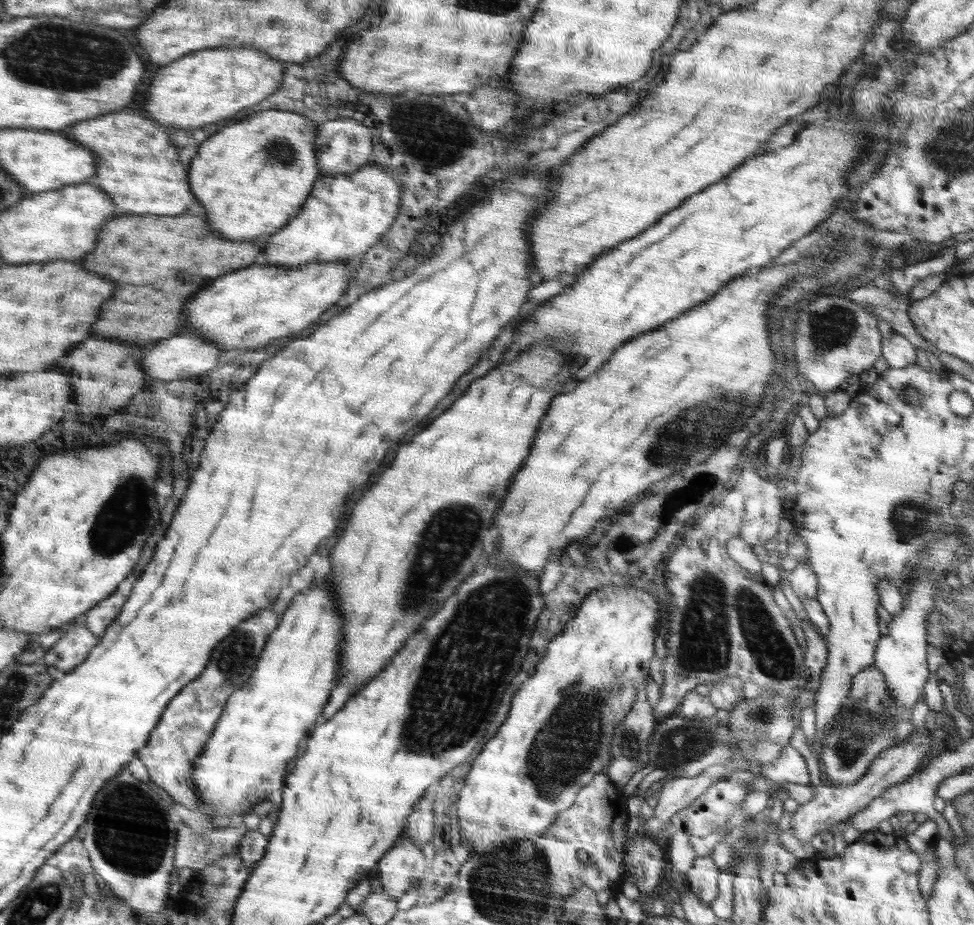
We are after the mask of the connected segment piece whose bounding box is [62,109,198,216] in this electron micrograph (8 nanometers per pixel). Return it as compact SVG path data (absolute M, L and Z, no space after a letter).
M121 109L96 116L95 119L84 120L62 131L95 152L96 159L99 160L98 174L92 176L90 182L99 185L111 196L120 214L174 216L186 212L188 206L198 204L188 183L188 169L180 163L178 151L169 141L168 135L171 131L164 129L148 115L136 110Z

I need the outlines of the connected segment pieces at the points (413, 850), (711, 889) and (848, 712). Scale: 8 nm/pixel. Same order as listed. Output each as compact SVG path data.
M404 833L400 839L404 846L393 846L376 865L382 881L381 890L396 901L419 884L430 866L422 848L414 847L408 834Z
M711 856L697 857L685 877L691 892L707 905L712 904L719 891L719 870Z
M872 665L864 668L852 679L850 693L832 723L829 734L823 738L820 751L822 764L834 785L855 784L866 774L870 763L889 749L896 736L896 722L903 712L888 693L884 673Z

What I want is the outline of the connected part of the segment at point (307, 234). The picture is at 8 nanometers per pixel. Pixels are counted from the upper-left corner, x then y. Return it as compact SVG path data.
M372 162L360 167L355 173L322 177L314 183L312 192L306 204L300 208L298 216L292 218L279 232L270 235L269 242L262 252L262 255L269 259L266 266L302 268L312 263L347 262L360 253L366 253L392 227L400 208L400 192L400 179L396 179L384 167L378 167Z

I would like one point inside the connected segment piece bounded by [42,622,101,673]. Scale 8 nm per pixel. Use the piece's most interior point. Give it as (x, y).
(73, 647)

